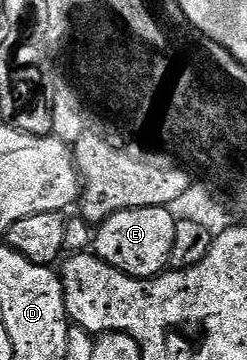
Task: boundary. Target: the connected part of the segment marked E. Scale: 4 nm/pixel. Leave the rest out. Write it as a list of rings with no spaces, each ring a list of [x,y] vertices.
[[[128,209],[112,213],[95,229],[95,253],[111,267],[129,277],[155,277],[169,264],[171,242],[178,218],[164,209]]]

